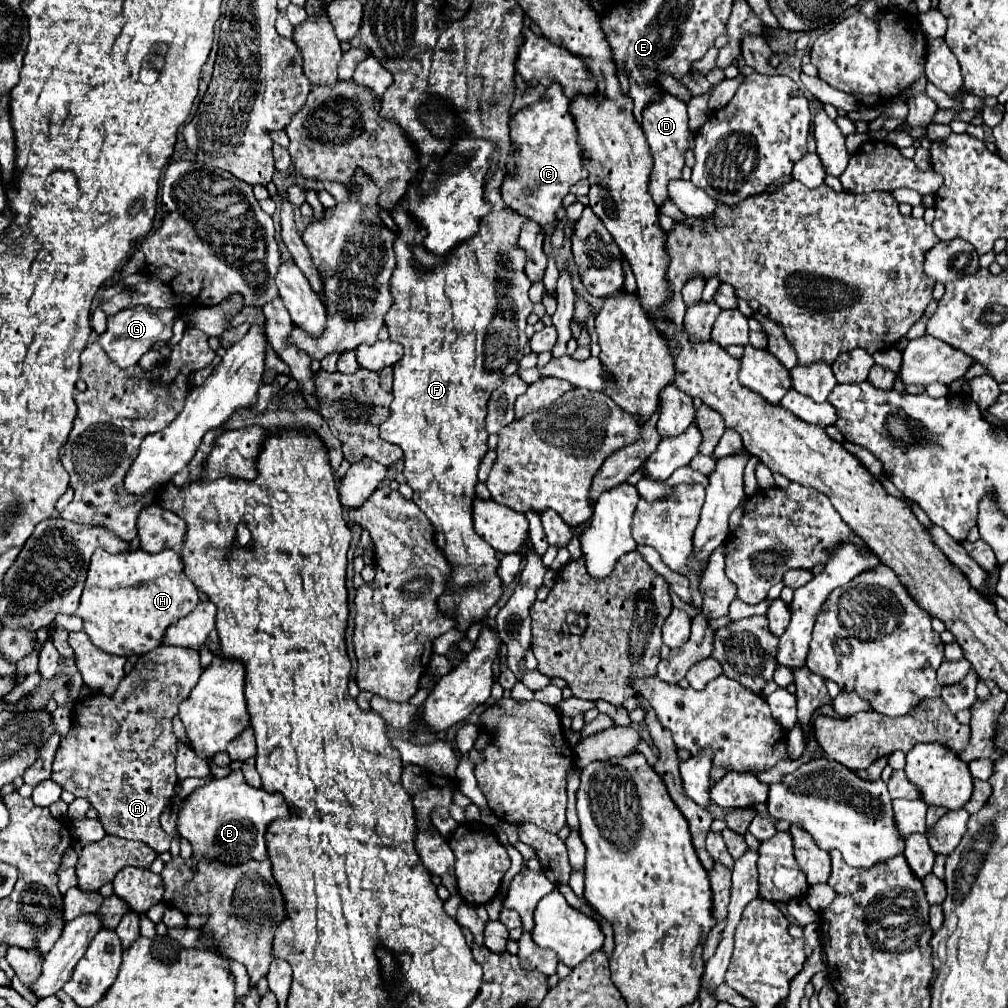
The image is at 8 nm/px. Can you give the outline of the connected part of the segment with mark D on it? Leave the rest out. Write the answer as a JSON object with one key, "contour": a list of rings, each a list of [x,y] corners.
{"contour":[[[660,90],[658,100],[654,104],[648,104],[642,112],[642,130],[646,132],[650,152],[654,158],[654,168],[650,174],[650,194],[654,202],[660,206],[668,198],[666,184],[672,178],[680,178],[680,172],[684,168],[684,152],[688,150],[688,114],[686,114],[686,102],[672,96],[670,92]]]}

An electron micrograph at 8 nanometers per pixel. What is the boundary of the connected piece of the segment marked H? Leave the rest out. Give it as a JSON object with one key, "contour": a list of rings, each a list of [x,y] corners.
{"contour":[[[96,550],[90,560],[86,586],[76,614],[84,620],[84,632],[108,654],[128,656],[154,650],[166,628],[178,618],[190,614],[200,602],[198,588],[182,572],[180,554],[162,550],[150,554],[144,550],[108,554]]]}

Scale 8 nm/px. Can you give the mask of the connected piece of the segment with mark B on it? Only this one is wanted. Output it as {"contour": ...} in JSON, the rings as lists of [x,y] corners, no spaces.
{"contour":[[[230,772],[196,788],[178,814],[178,832],[190,840],[194,860],[222,860],[226,864],[242,864],[248,860],[264,860],[266,828],[278,818],[290,818],[292,812],[282,794],[268,794],[262,788],[246,784],[242,772]]]}

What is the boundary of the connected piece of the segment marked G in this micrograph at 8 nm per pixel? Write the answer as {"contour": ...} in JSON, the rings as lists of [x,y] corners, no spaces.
{"contour":[[[146,306],[124,308],[124,312],[118,312],[108,318],[106,332],[100,334],[100,346],[110,356],[110,360],[118,364],[118,368],[130,368],[138,364],[142,354],[148,352],[156,342],[168,342],[172,338],[172,324],[176,314],[178,312],[172,308],[166,310],[154,310]]]}

